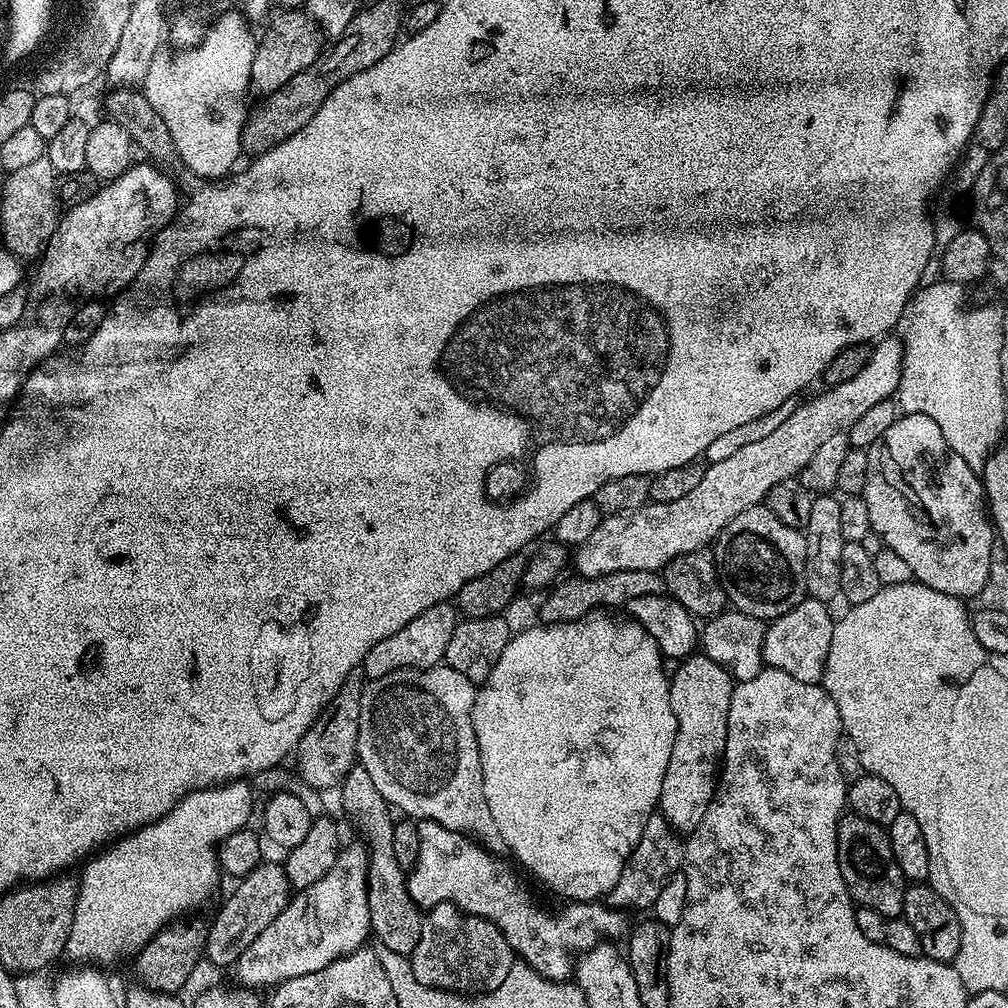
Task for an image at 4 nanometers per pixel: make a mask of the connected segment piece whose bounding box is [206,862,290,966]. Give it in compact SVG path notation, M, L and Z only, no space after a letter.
M261 862L257 868L252 869L249 876L243 877L240 884L228 896L228 901L220 908L216 921L211 921L208 930L206 956L216 964L235 965L239 956L247 950L250 942L282 914L282 910L290 899L290 885L288 882L288 869L283 863L268 864Z

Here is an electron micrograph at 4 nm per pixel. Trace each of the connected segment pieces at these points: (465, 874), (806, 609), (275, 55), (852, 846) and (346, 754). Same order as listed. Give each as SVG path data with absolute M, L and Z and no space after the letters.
M421 820L418 823L418 838L422 838L422 850L418 854L418 862L406 876L410 898L414 898L421 910L439 904L457 904L464 912L471 912L473 916L482 916L485 920L494 922L494 926L502 930L506 942L510 942L513 953L547 980L567 981L573 975L574 957L577 954L601 941L608 942L616 938L612 936L623 937L629 931L630 923L624 917L627 915L619 908L609 908L604 902L572 902L564 906L568 908L561 912L547 912L542 905L536 904L535 898L528 893L527 886L516 881L511 863L503 864L483 844L471 836L465 836L463 832L455 832L433 820Z
M806 598L794 610L771 621L764 630L764 662L767 667L786 670L798 682L820 684L824 678L826 658L830 654L830 638L834 616L828 613L829 605L822 600Z
M307 11L280 12L276 17L271 17L272 25L260 36L256 49L256 58L253 61L251 91L257 92L257 97L269 96L274 90L286 86L298 70L306 70L321 55L320 40L322 41L322 29Z
M844 814L838 822L836 841L838 842L838 866L842 874L842 882L846 882L846 890L852 895L853 901L861 908L878 910L878 914L882 914L885 918L899 917L902 913L906 881L902 870L898 870L898 862L894 862L894 850L890 850L887 827L878 822L870 822L870 818Z
M363 667L350 670L346 681L342 682L338 694L334 696L320 714L319 719L308 728L307 734L300 739L296 747L298 758L297 779L303 782L319 782L318 780L333 780L339 782L357 763L358 730L361 720L361 696L364 693L366 677Z

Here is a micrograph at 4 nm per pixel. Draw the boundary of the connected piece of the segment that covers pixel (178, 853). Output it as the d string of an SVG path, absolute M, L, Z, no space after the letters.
M247 779L230 780L230 781L228 781L227 784L215 784L213 786L213 788L200 788L197 790L197 792L187 792L187 794L185 794L184 797L182 797L182 799L179 800L179 802L176 803L174 805L174 807L172 807L167 812L167 814L165 814L165 816L161 818L161 820L155 820L155 822L153 822L152 824L146 825L145 828L137 828L137 829L121 836L119 840L107 845L107 847L105 847L103 849L103 851L101 851L99 853L99 855L97 855L95 858L92 858L92 859L97 858L97 860L89 859L87 861L87 863L85 863L83 865L83 868L85 867L84 874L81 877L79 876L79 878L78 878L78 887L76 890L76 905L74 906L74 926L70 926L70 938L68 939L68 941L66 942L66 946L64 947L67 959L70 958L72 960L76 960L76 961L72 961L72 962L96 962L96 961L92 961L92 960L101 960L101 962L104 964L112 964L115 962L116 959L119 958L121 950L124 952L132 952L131 954L139 953L140 950L144 947L144 945L149 944L150 941L152 939L154 939L154 937L157 936L158 933L160 933L163 928L168 927L168 925L173 923L173 921L175 921L177 918L183 917L183 916L180 916L183 914L183 912L188 912L191 910L191 908L202 907L203 904L206 903L207 900L210 899L212 896L212 884L218 883L220 880L220 876L222 877L222 865L218 859L218 849L219 849L220 845L223 844L223 842L226 838L230 838L230 836L232 834L234 834L235 832L241 831L241 829L243 829L245 827L245 825L247 825L244 823L246 823L247 820L250 819L252 816L252 788L248 784L251 784L251 783L249 783L249 781Z

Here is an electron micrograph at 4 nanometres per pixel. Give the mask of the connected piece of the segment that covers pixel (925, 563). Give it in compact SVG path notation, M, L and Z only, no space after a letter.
M913 412L897 415L894 426L890 426L890 430L886 430L886 434L882 434L882 438L867 449L867 453L868 473L862 495L870 510L872 532L880 537L883 547L899 554L921 584L942 590L942 594L979 597L987 584L990 564L994 559L994 525L977 469L962 462L962 458L950 450L934 418Z

